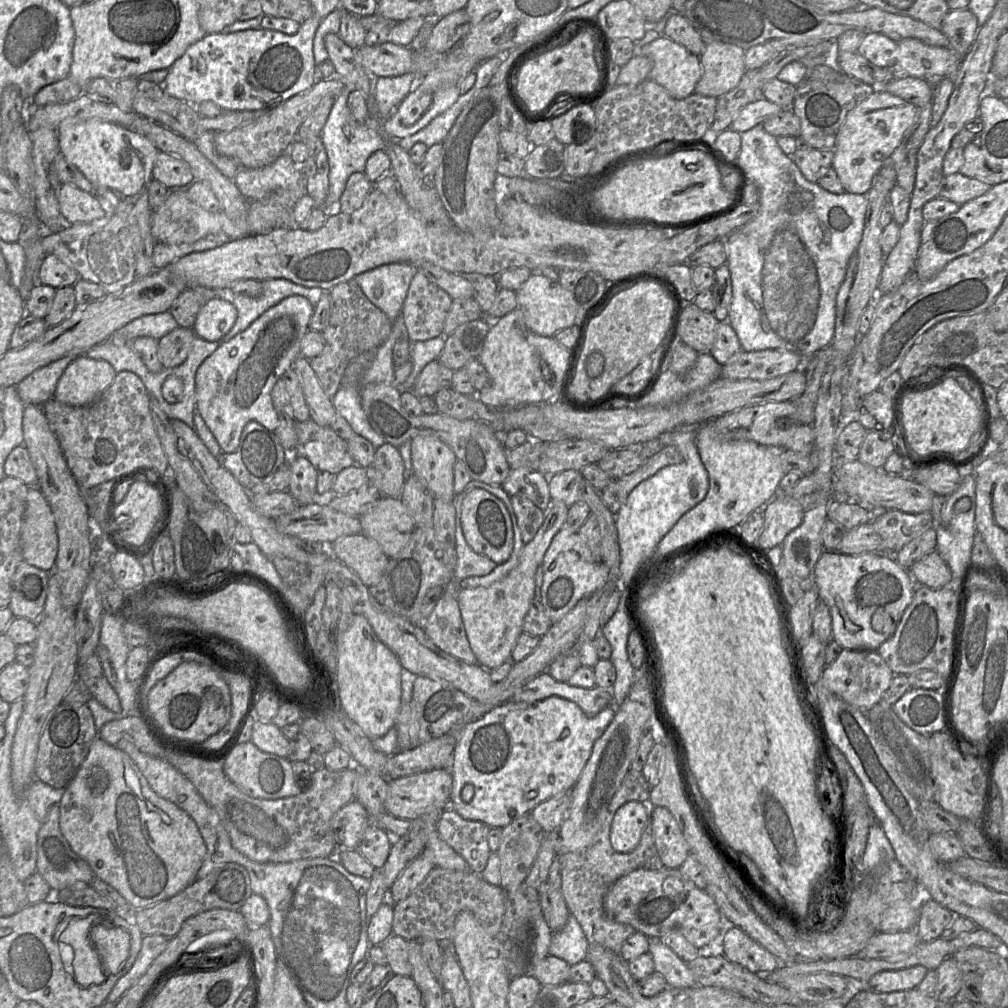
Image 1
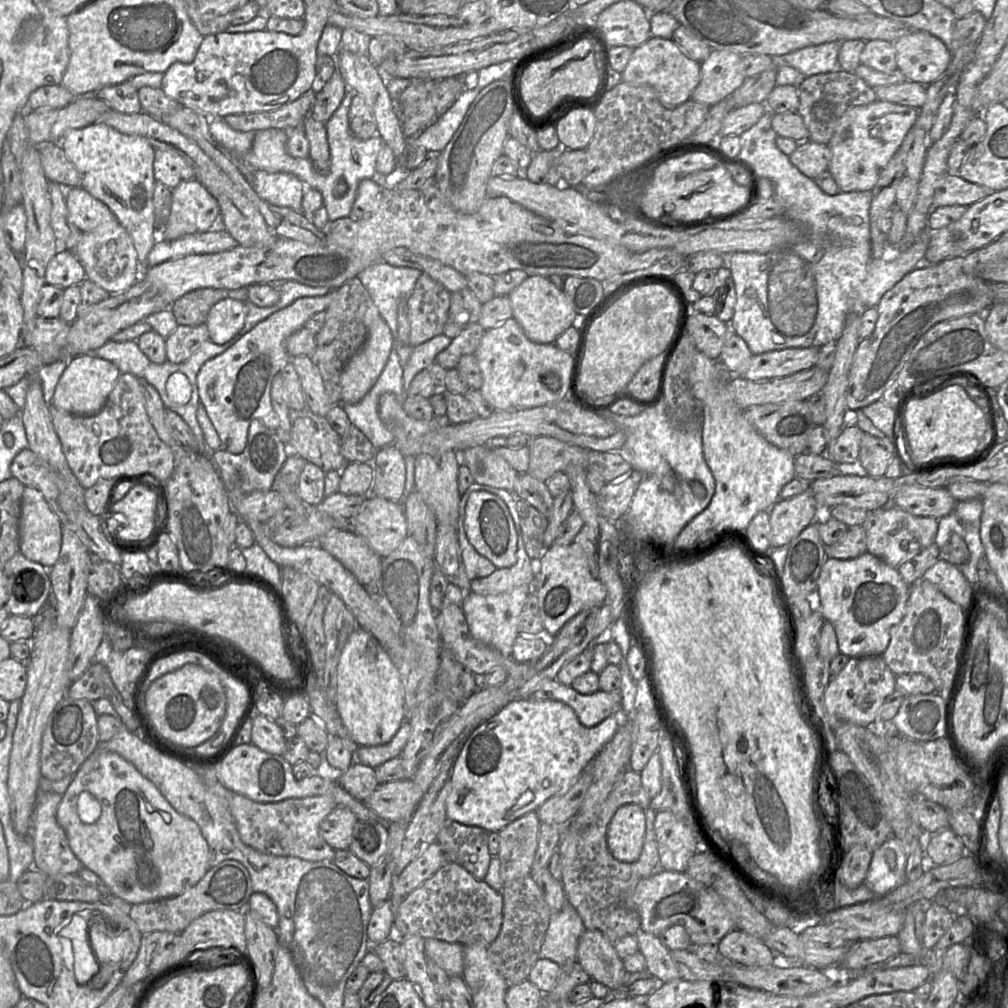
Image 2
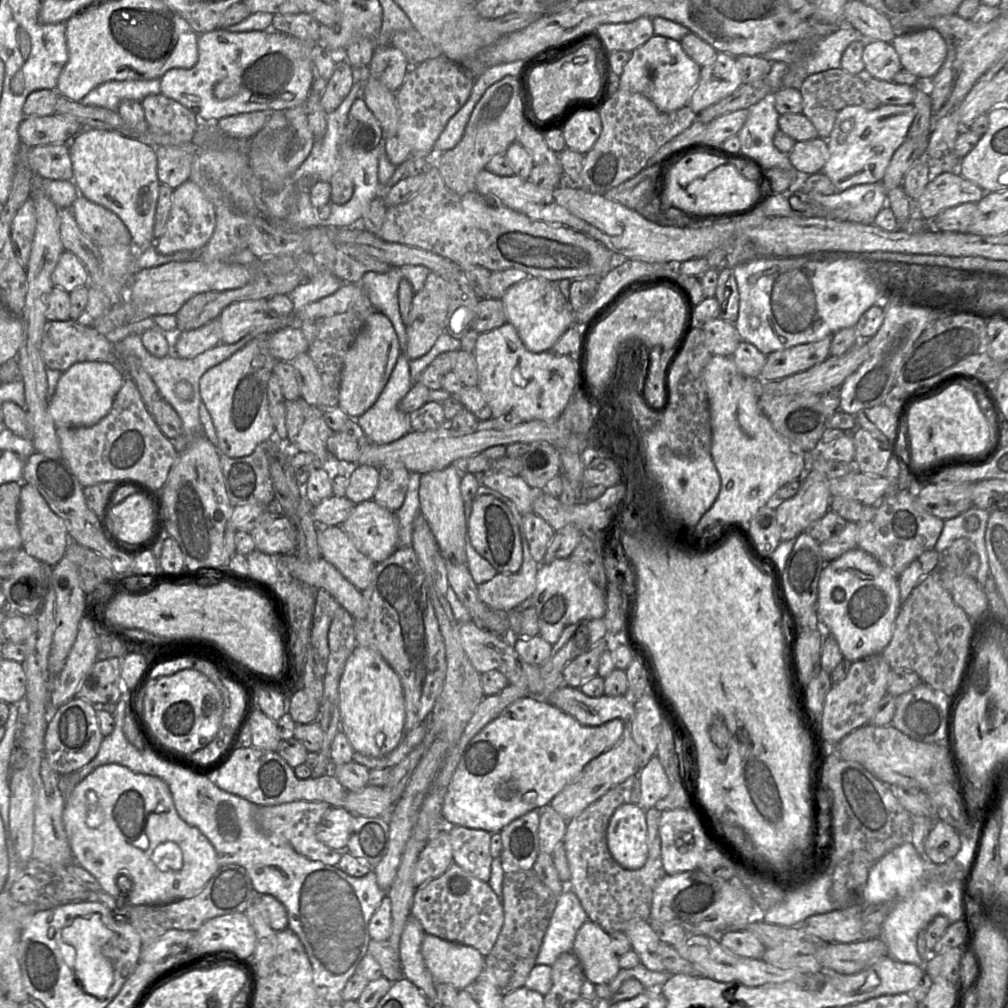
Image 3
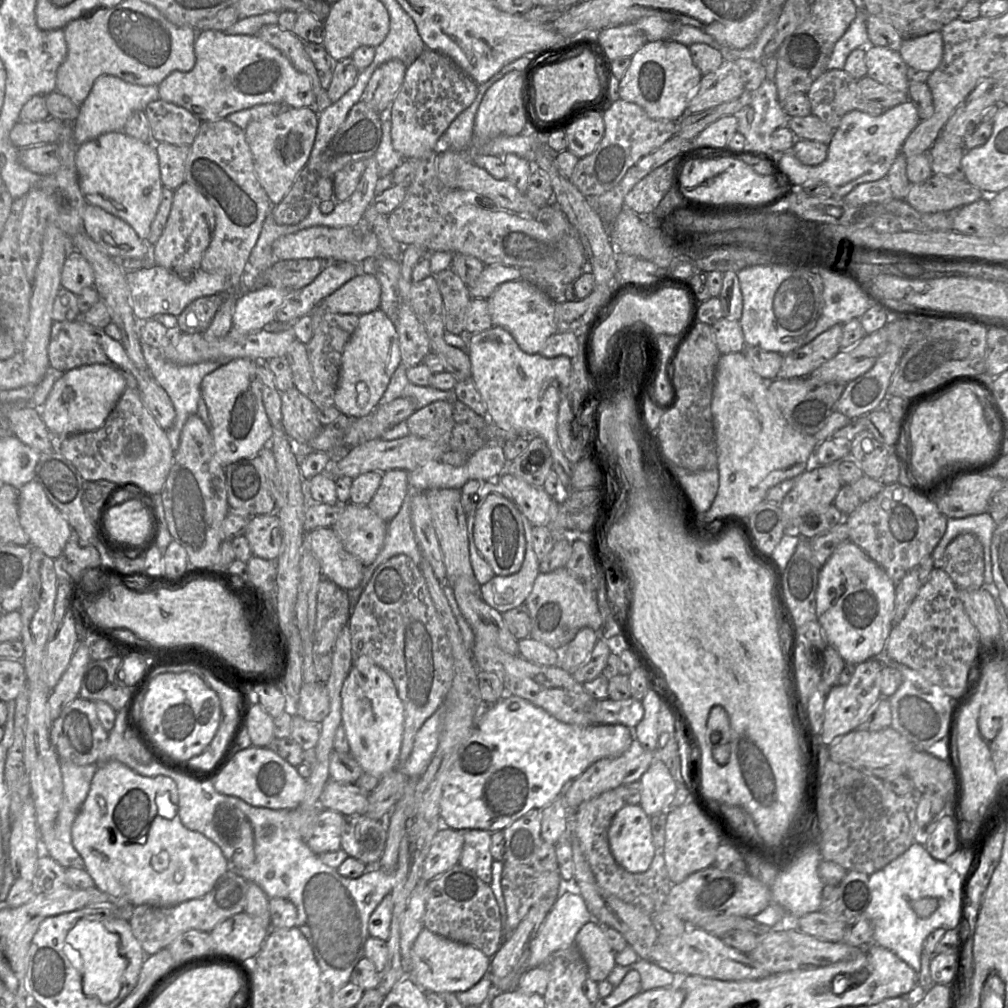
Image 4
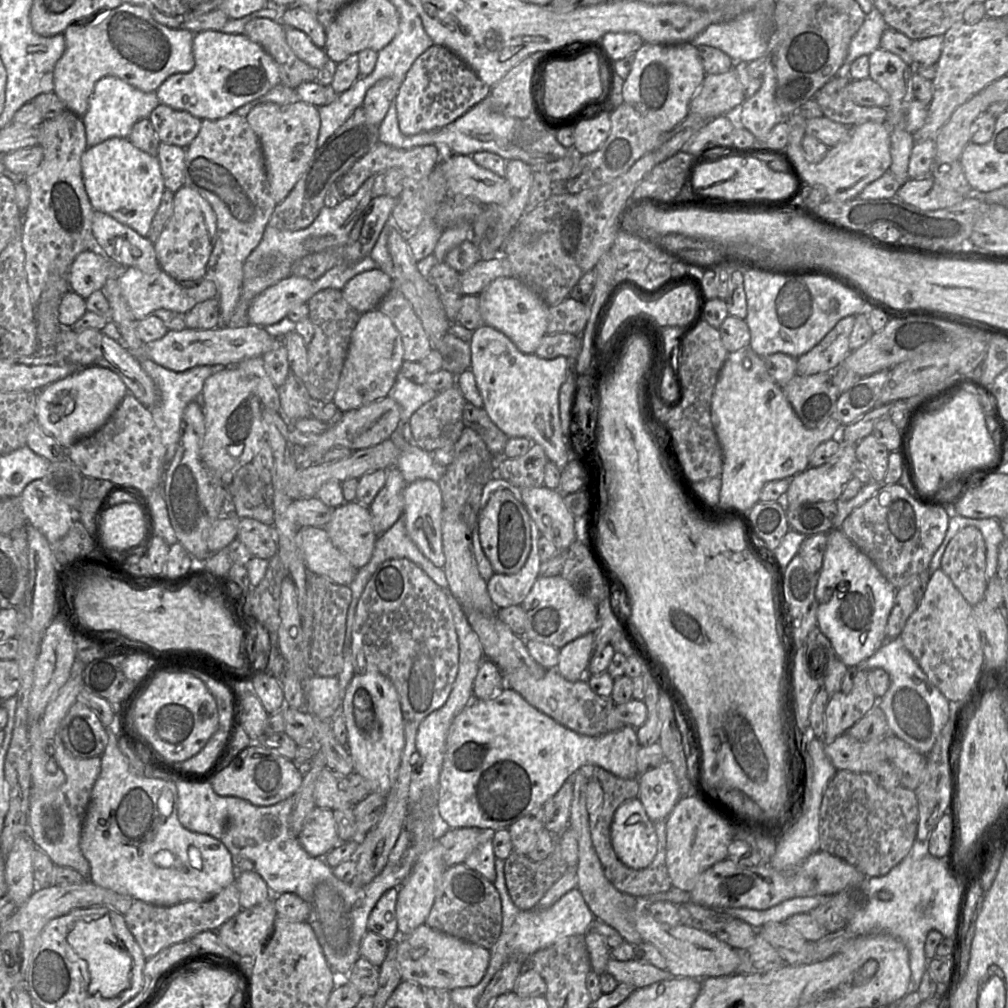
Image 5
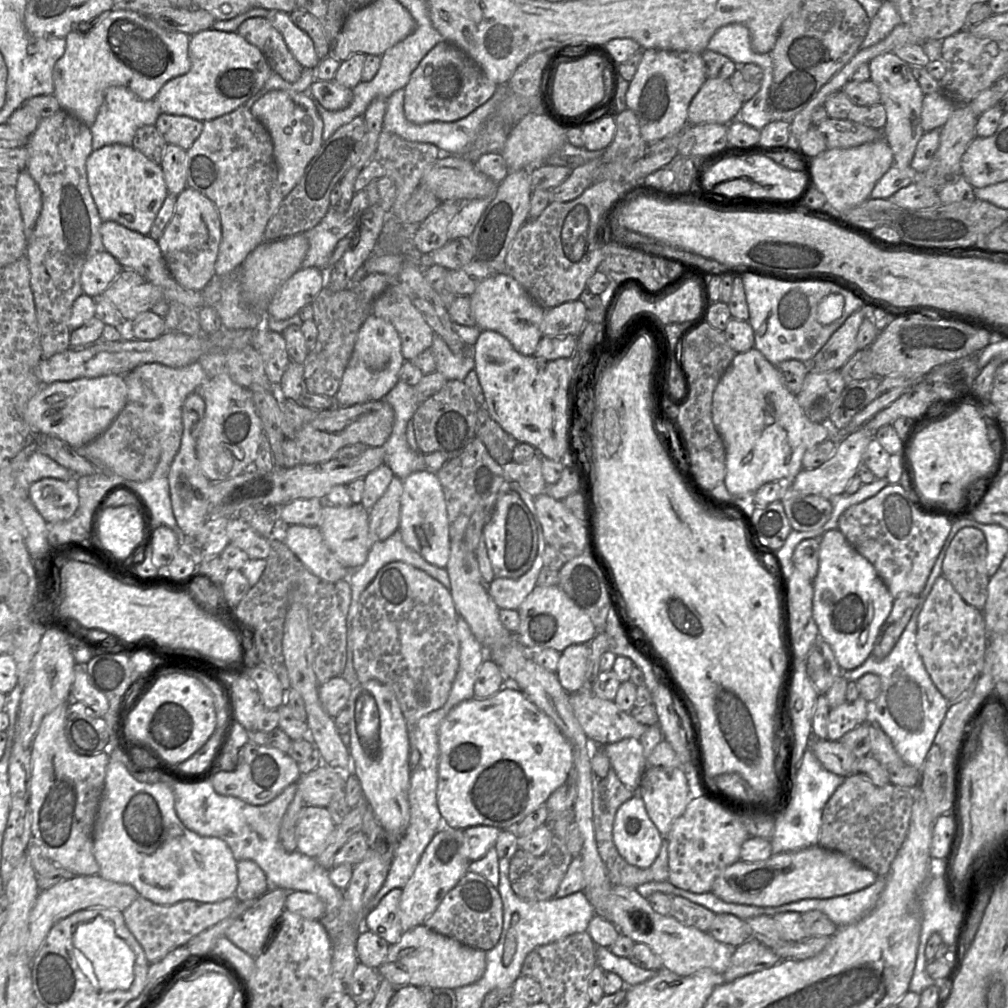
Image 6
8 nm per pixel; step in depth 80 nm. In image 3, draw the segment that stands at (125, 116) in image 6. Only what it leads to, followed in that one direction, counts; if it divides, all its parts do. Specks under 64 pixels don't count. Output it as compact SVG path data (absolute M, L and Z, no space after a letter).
M160 79L112 80L91 90L81 102L117 111L124 100L142 101L148 95L161 93Z

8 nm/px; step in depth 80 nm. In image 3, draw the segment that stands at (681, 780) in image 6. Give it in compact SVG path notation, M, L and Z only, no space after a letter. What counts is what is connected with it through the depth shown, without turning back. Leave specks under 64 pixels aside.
M654 755L638 774L641 782L641 800L638 805L643 809L653 808L670 791L670 783L658 757Z

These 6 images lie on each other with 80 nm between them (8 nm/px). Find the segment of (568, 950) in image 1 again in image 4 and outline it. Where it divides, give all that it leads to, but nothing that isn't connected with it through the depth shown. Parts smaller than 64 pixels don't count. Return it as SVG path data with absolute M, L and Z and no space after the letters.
M561 892L540 925L536 937L530 942L528 968L539 967L551 953L575 945L577 933L590 920L595 920L595 917L589 912L581 894Z

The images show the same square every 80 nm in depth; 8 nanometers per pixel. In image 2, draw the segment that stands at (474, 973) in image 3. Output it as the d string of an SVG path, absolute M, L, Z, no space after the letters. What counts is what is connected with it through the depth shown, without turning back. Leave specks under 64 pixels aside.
M434 938L425 939L424 951L427 959L435 962L450 976L462 976L464 968L464 946Z

